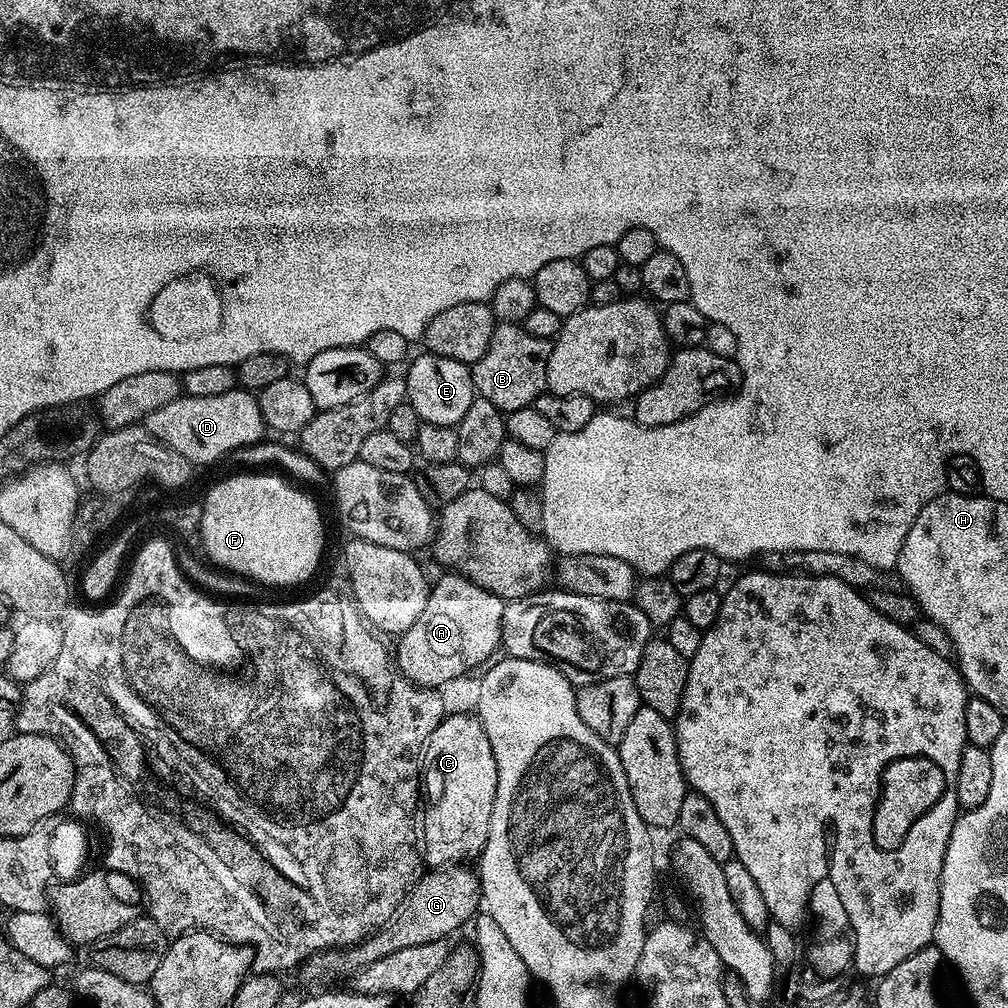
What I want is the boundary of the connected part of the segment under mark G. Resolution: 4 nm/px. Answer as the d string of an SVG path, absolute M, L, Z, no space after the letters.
M449 866L446 868L433 868L425 871L413 884L411 892L404 898L402 907L396 915L391 916L379 930L343 950L329 950L314 956L309 956L299 969L300 976L304 980L336 980L339 976L351 977L362 968L370 967L378 958L386 958L386 954L394 954L394 950L406 950L406 946L426 946L426 942L447 941L451 932L456 932L464 923L471 921L477 915L482 904L480 895L480 881L477 873L472 872L468 866Z

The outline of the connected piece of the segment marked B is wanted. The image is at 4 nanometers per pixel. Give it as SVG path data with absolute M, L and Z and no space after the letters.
M497 323L490 346L486 346L486 354L471 365L475 395L486 398L486 402L494 402L494 406L505 414L533 407L536 399L548 387L546 366L550 362L552 345L553 341L526 334L521 325Z

